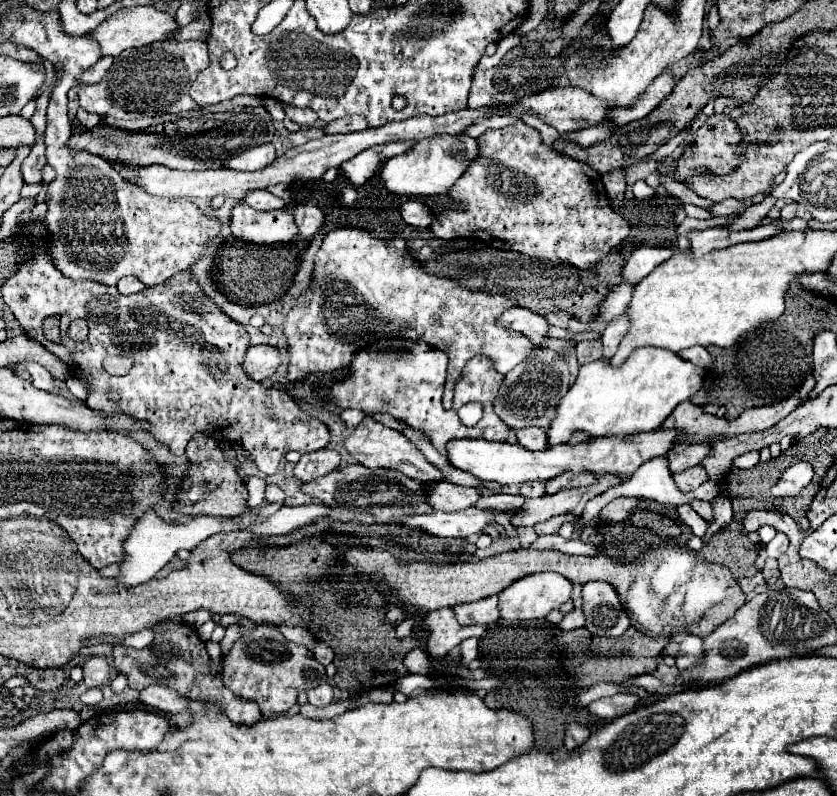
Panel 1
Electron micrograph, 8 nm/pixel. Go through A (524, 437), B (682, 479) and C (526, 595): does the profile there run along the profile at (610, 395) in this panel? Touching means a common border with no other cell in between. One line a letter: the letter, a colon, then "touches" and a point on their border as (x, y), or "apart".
A: touches (547, 437)
B: apart
C: apart

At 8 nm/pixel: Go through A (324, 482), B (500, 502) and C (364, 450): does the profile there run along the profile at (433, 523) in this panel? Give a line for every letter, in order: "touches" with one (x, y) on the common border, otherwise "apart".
A: touches (417, 514)
B: touches (487, 507)
C: apart

